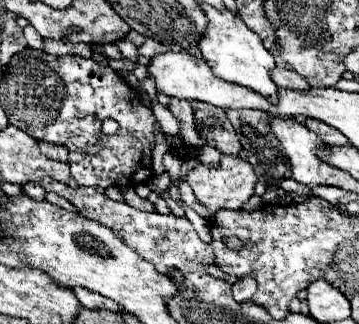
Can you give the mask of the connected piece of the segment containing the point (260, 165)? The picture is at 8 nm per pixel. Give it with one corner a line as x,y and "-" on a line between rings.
244,108
244,110
226,110
226,116
232,122
232,126
236,130
236,136
240,140
242,148
246,150
250,164
254,166
254,172
256,172
258,180
264,186
280,186
282,180
290,178
290,162
286,158
280,158
282,154
278,150
278,138
272,134
270,116
266,112

